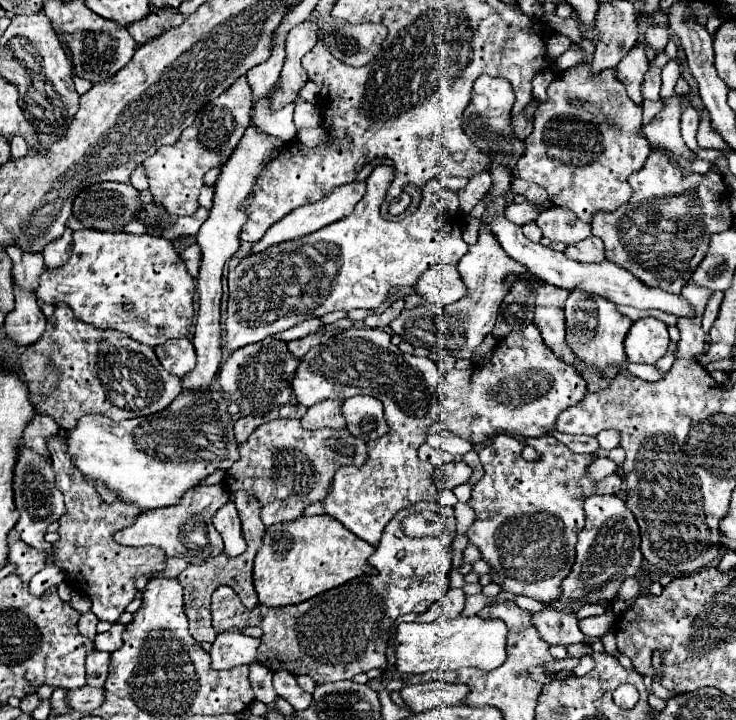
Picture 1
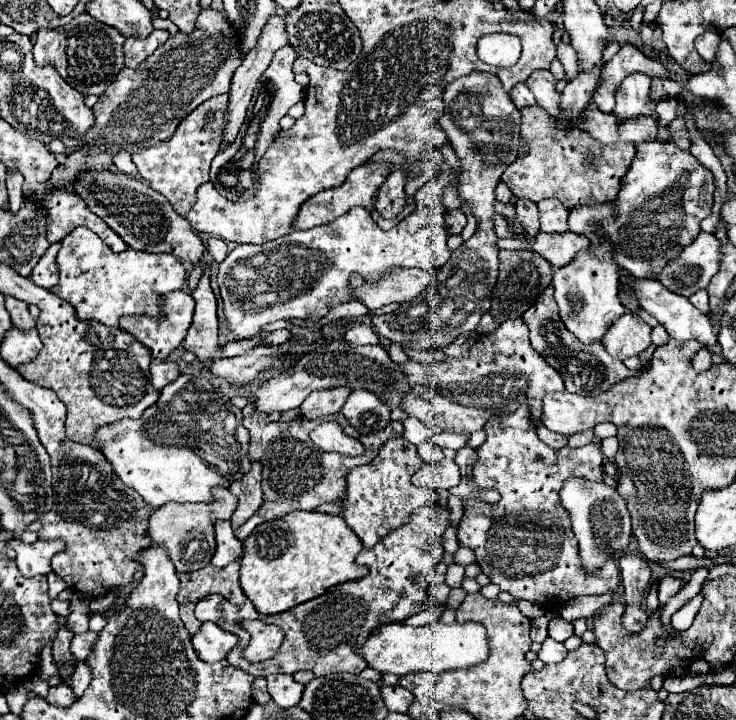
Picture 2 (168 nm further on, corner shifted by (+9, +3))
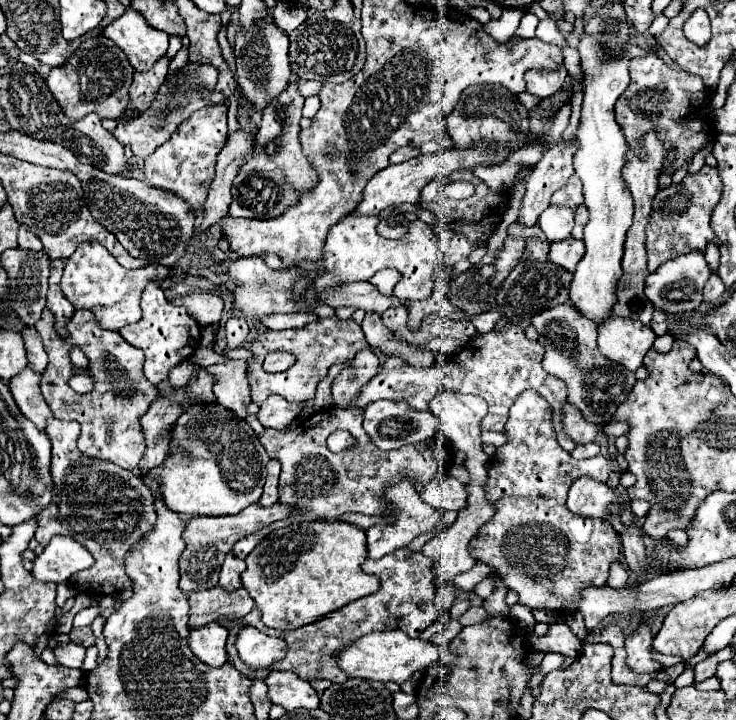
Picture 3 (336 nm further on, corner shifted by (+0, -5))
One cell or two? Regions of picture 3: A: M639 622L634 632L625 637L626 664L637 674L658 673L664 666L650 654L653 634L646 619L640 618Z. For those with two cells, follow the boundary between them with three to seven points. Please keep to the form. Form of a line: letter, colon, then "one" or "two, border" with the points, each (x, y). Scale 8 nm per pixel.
A: one

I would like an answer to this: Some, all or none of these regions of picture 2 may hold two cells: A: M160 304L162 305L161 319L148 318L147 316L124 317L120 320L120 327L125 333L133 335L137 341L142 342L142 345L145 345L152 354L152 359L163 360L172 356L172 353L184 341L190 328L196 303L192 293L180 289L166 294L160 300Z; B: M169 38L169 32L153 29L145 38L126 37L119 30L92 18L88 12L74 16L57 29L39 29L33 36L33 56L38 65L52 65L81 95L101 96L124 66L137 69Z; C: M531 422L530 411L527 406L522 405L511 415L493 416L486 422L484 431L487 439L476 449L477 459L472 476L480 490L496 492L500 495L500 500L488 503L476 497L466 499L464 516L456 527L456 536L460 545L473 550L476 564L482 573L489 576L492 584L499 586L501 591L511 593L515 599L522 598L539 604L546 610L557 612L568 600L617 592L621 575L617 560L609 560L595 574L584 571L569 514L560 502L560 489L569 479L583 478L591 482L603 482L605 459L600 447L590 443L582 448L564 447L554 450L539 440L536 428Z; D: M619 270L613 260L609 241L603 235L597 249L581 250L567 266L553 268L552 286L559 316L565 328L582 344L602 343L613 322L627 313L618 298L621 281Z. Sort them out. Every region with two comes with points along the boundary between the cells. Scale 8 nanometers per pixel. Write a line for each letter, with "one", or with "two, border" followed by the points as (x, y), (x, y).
A: one
B: two, border (126, 37), (122, 46), (124, 65)
C: one
D: one

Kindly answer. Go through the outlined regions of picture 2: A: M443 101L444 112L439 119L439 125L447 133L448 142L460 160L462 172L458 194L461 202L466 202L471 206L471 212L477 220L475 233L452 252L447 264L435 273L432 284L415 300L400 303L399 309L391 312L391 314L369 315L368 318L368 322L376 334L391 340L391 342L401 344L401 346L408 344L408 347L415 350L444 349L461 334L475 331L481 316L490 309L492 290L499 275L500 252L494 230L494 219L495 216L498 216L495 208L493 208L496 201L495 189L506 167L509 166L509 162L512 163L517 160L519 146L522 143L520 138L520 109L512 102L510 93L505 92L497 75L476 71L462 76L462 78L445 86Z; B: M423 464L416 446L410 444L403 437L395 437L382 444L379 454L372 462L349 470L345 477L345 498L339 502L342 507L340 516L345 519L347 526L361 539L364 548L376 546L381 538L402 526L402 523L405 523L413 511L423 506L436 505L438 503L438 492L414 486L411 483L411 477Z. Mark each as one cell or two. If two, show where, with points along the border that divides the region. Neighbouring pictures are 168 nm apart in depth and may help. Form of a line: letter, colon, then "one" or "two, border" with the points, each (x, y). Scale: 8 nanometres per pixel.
A: one
B: one

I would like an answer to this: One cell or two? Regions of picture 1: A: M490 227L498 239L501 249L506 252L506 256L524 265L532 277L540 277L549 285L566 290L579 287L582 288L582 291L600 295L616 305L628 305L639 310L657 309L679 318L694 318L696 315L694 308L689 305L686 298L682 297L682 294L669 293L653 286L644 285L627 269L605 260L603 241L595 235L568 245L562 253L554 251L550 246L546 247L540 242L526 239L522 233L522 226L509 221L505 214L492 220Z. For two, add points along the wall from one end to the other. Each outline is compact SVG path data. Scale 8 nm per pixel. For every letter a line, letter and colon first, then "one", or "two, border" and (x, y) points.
A: two, border (562, 254), (582, 263), (605, 260)

